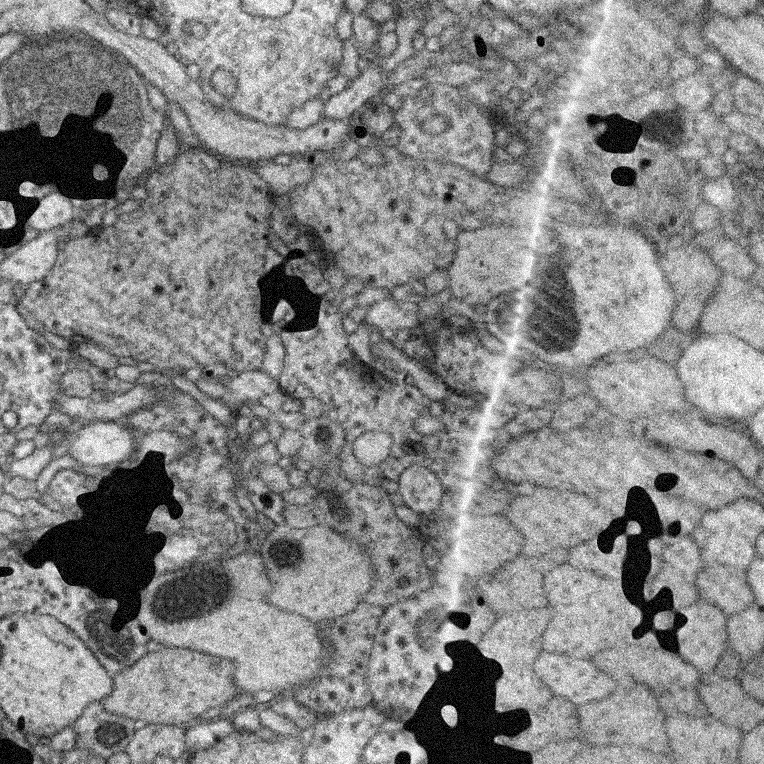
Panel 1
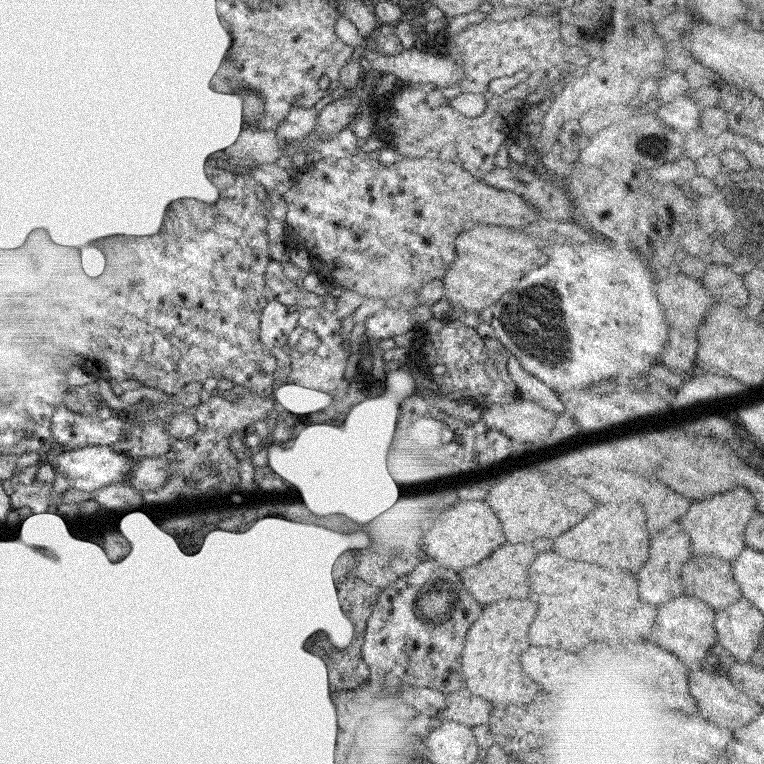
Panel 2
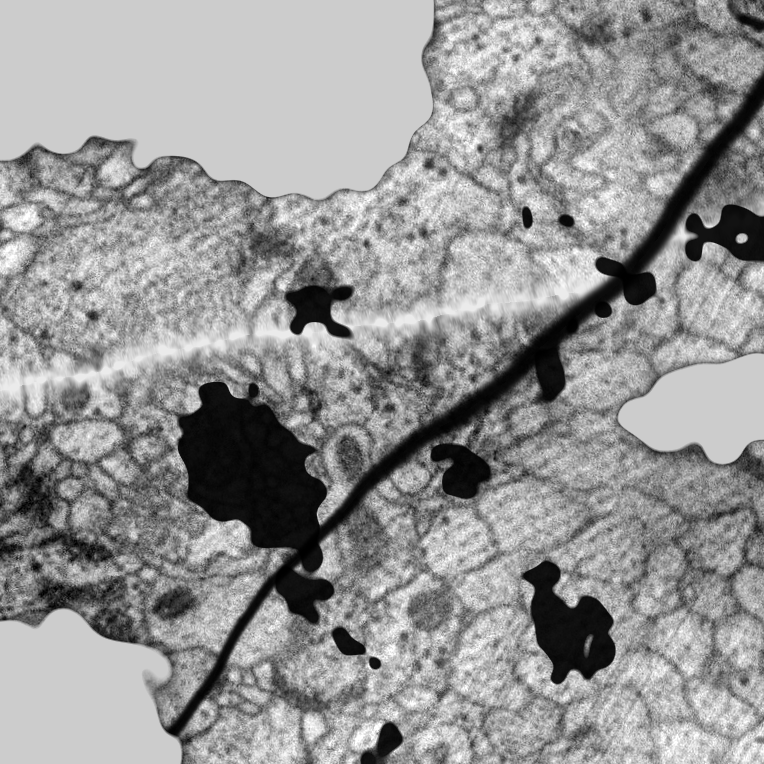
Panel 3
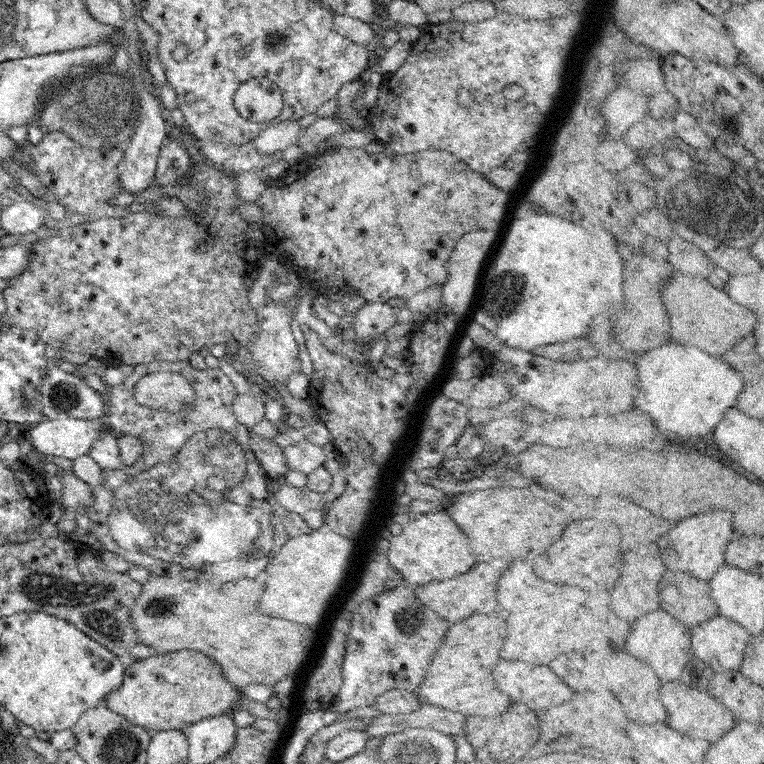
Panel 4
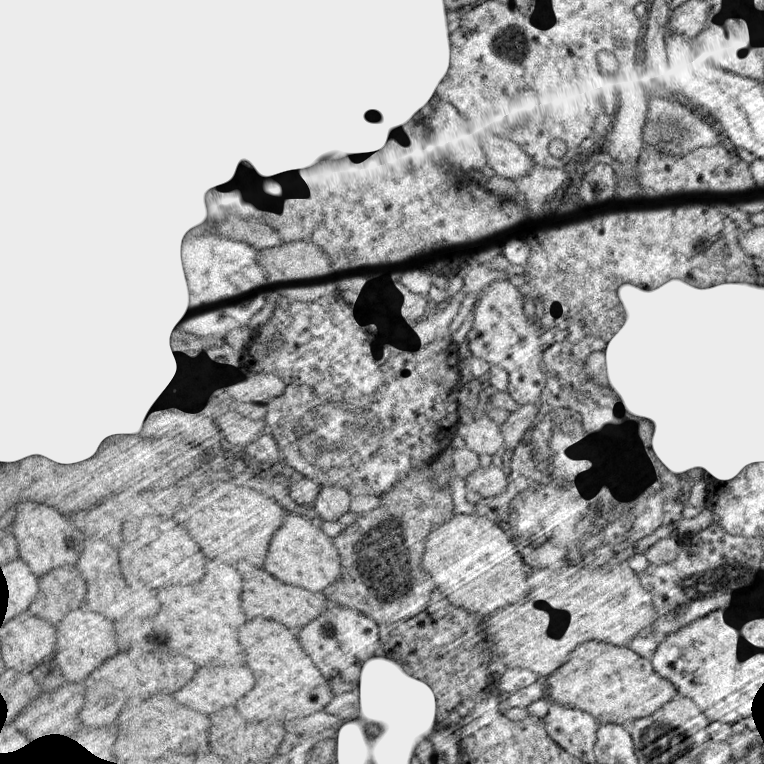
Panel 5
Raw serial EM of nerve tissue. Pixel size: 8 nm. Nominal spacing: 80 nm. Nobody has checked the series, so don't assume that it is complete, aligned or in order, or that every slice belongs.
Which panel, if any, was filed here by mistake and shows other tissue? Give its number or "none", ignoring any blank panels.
none

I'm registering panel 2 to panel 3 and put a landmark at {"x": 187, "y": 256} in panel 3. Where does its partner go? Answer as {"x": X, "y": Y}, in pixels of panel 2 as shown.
{"x": 193, "y": 270}

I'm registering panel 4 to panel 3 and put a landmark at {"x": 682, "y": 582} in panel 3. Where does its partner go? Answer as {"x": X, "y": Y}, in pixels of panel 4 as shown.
{"x": 665, "y": 584}

